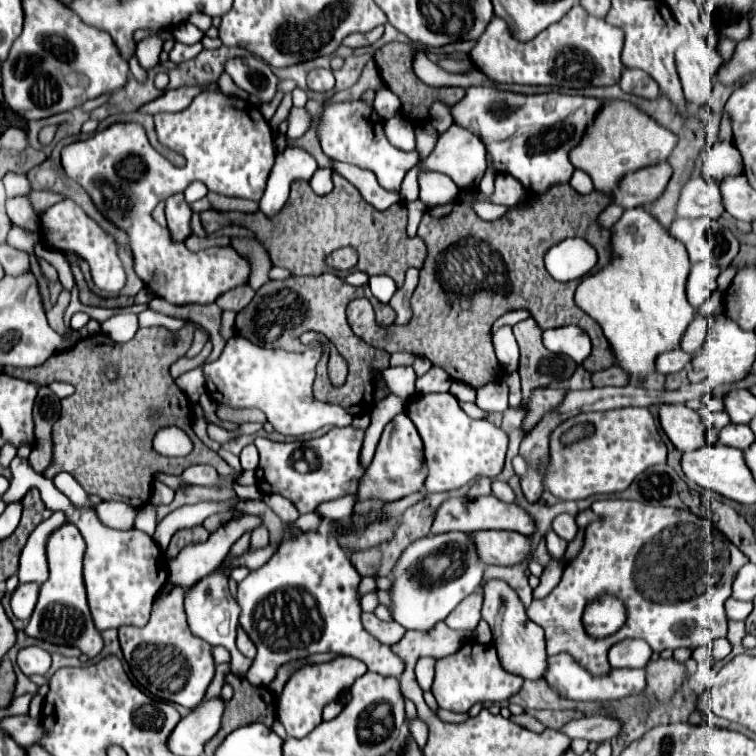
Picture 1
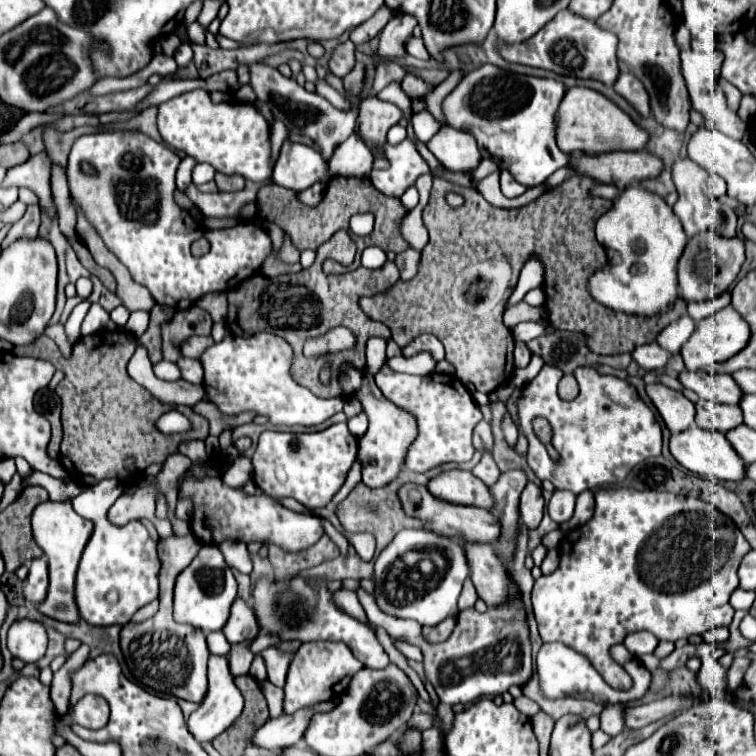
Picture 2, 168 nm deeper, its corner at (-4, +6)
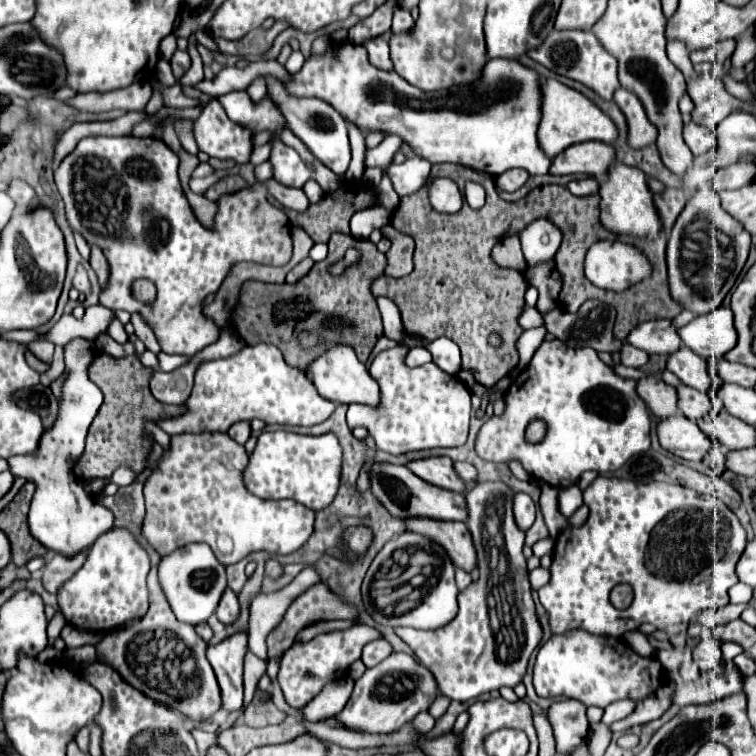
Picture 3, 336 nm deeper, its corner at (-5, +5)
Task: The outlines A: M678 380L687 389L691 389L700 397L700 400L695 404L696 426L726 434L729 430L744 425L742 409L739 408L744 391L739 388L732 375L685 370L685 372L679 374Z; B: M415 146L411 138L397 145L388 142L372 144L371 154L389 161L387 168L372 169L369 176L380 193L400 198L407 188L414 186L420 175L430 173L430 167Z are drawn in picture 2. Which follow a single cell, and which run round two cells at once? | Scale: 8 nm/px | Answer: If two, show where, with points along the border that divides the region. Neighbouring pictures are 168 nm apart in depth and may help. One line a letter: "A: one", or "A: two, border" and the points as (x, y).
A: two, border (700, 398), (712, 399), (724, 404), (736, 404), (738, 406)
B: one

